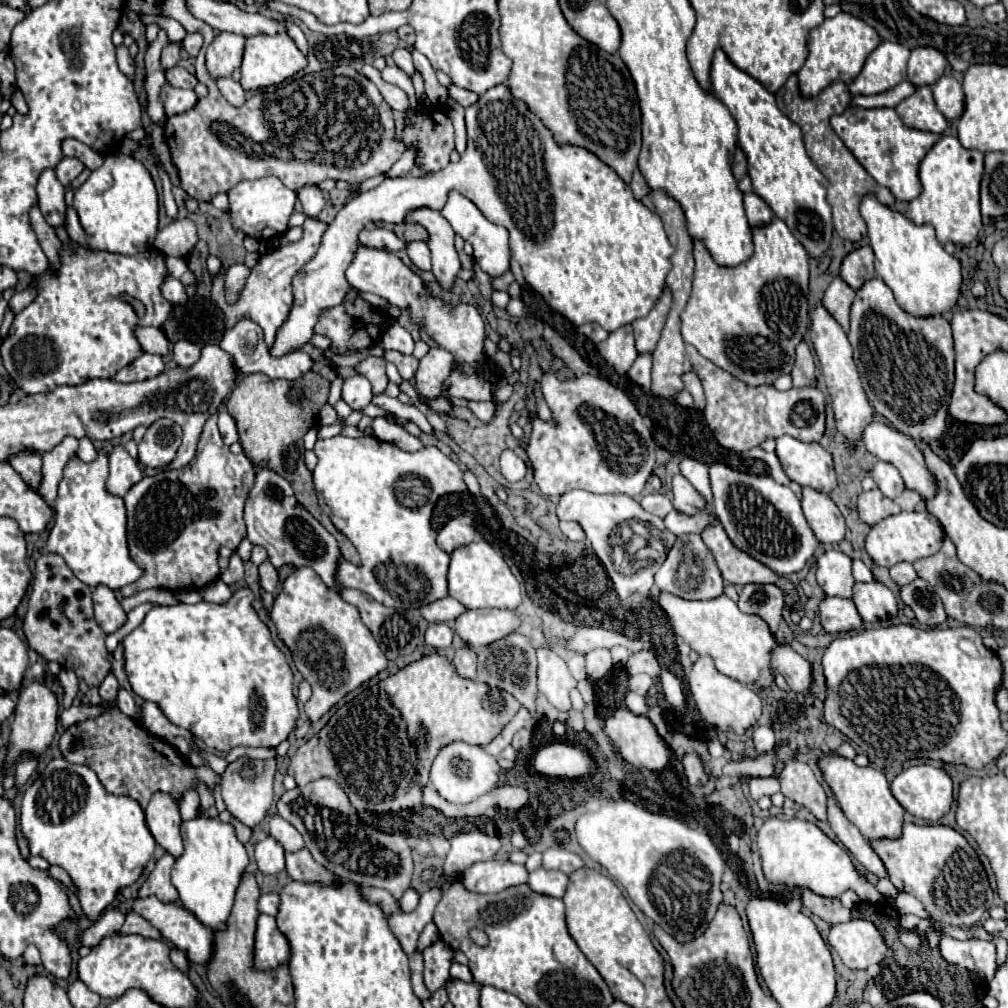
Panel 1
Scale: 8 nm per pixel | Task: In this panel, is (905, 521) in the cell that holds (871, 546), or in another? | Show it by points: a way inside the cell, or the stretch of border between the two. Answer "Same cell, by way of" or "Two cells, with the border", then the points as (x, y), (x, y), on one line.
Same cell, by way of (874, 533)

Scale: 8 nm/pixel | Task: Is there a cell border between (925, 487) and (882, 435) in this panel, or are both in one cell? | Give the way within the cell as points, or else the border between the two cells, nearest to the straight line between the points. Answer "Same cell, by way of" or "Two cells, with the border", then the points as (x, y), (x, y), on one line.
Same cell, by way of (907, 458)

